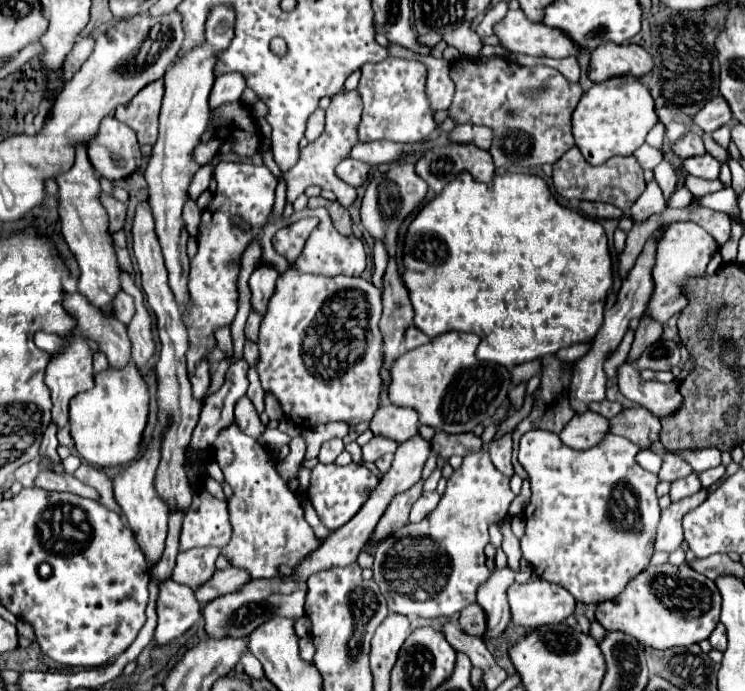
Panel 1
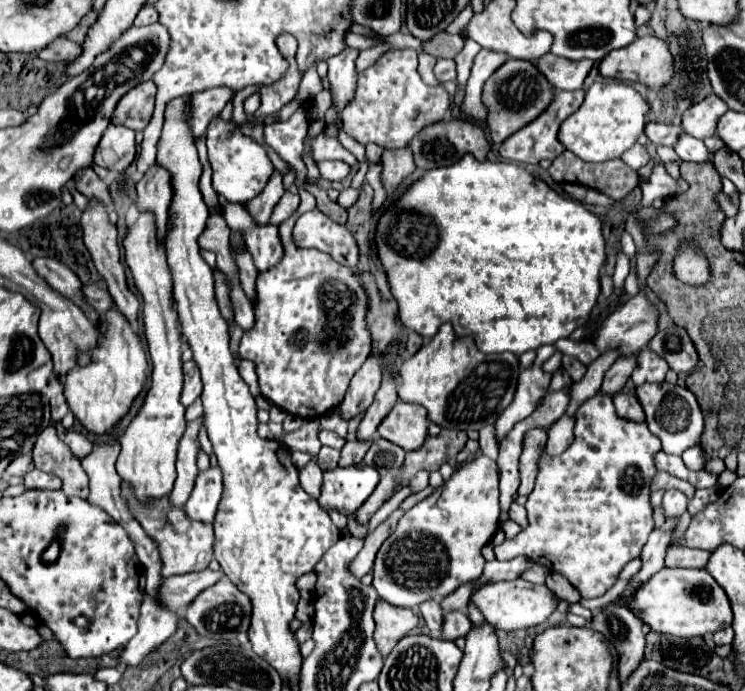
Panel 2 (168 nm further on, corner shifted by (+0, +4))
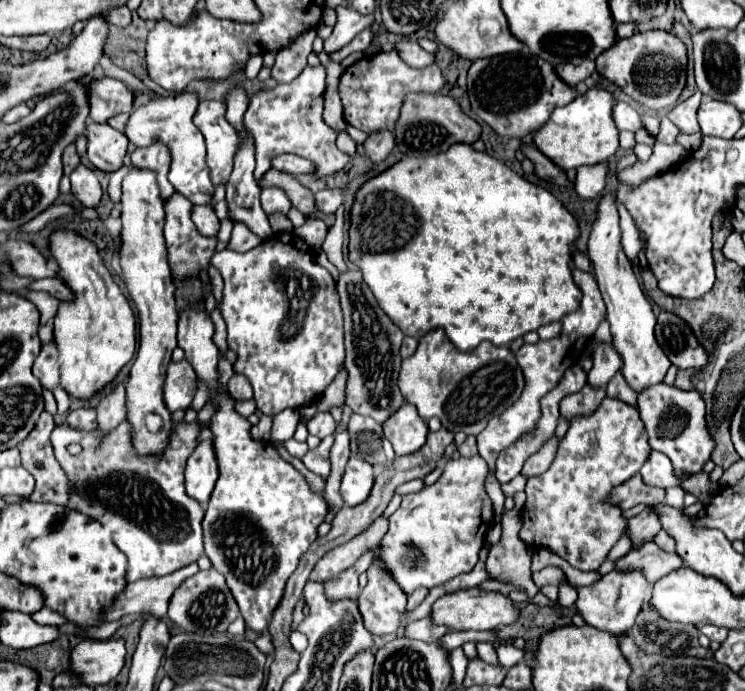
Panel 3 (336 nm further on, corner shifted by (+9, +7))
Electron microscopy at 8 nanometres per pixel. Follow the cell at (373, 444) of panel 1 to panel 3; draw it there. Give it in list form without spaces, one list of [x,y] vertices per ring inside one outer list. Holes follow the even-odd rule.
[[[332,436],[322,438],[322,442],[320,442],[316,448],[308,450],[308,454],[302,458],[304,466],[306,466],[310,472],[314,472],[314,474],[326,478],[326,476],[330,474],[330,460],[328,460],[330,448],[332,448]]]

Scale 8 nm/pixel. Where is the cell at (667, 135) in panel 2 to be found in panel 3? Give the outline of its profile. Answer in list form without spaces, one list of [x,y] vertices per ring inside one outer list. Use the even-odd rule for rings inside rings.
[[[616,102],[614,104],[614,122],[618,130],[630,130],[636,132],[642,128],[640,116],[634,108],[630,108],[626,102]]]

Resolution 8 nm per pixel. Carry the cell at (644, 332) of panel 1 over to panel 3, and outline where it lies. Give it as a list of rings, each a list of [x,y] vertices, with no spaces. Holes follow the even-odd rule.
[[[584,386],[580,392],[566,396],[560,402],[560,414],[566,422],[570,422],[576,416],[588,416],[590,412],[594,412],[598,408],[598,404],[602,402],[602,398],[606,396],[604,388],[590,388]]]

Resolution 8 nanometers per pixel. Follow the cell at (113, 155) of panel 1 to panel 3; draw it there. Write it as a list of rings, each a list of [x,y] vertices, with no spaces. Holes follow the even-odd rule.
[[[86,124],[88,160],[102,172],[116,172],[124,164],[128,140],[108,124]]]

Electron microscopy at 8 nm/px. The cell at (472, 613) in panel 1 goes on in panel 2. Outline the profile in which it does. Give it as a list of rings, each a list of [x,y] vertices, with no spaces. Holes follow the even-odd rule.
[[[449,611],[445,613],[445,619],[443,619],[443,631],[441,631],[441,637],[443,639],[459,639],[459,637],[465,637],[469,633],[469,629],[473,627],[473,623],[469,621],[469,617],[463,613],[463,611]]]

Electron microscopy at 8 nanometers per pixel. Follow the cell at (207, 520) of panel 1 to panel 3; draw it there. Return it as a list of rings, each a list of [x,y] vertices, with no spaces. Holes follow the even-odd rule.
[[[204,440],[190,454],[186,464],[186,492],[194,496],[200,504],[208,504],[208,498],[218,480],[218,462],[214,454],[214,442]]]

